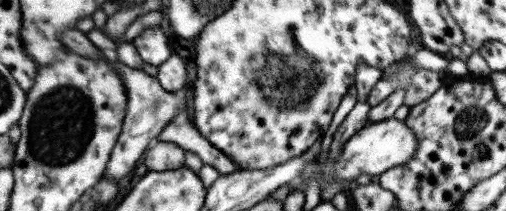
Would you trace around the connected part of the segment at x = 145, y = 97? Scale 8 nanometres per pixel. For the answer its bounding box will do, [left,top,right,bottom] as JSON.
[105,60,191,182]

